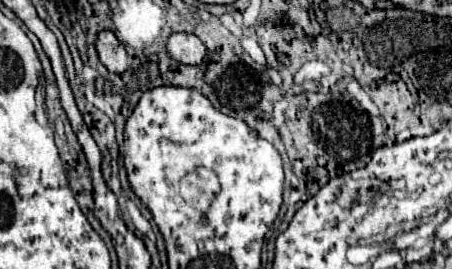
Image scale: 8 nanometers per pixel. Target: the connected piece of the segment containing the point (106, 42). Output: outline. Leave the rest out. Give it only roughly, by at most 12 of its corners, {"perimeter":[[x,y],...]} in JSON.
{"perimeter":[[112,30],[96,34],[100,62],[116,74],[128,70],[124,44]]}

